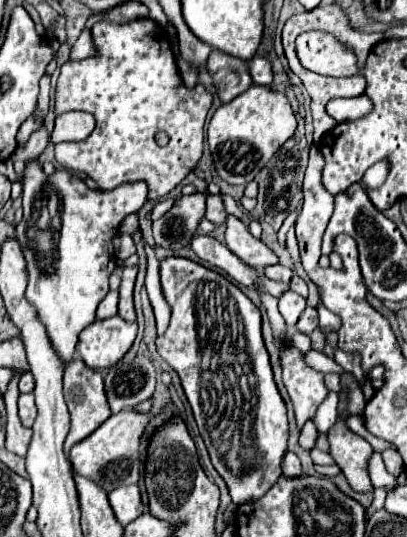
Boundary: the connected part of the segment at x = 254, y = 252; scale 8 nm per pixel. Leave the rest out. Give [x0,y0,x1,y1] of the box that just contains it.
[226,215,278,267]

